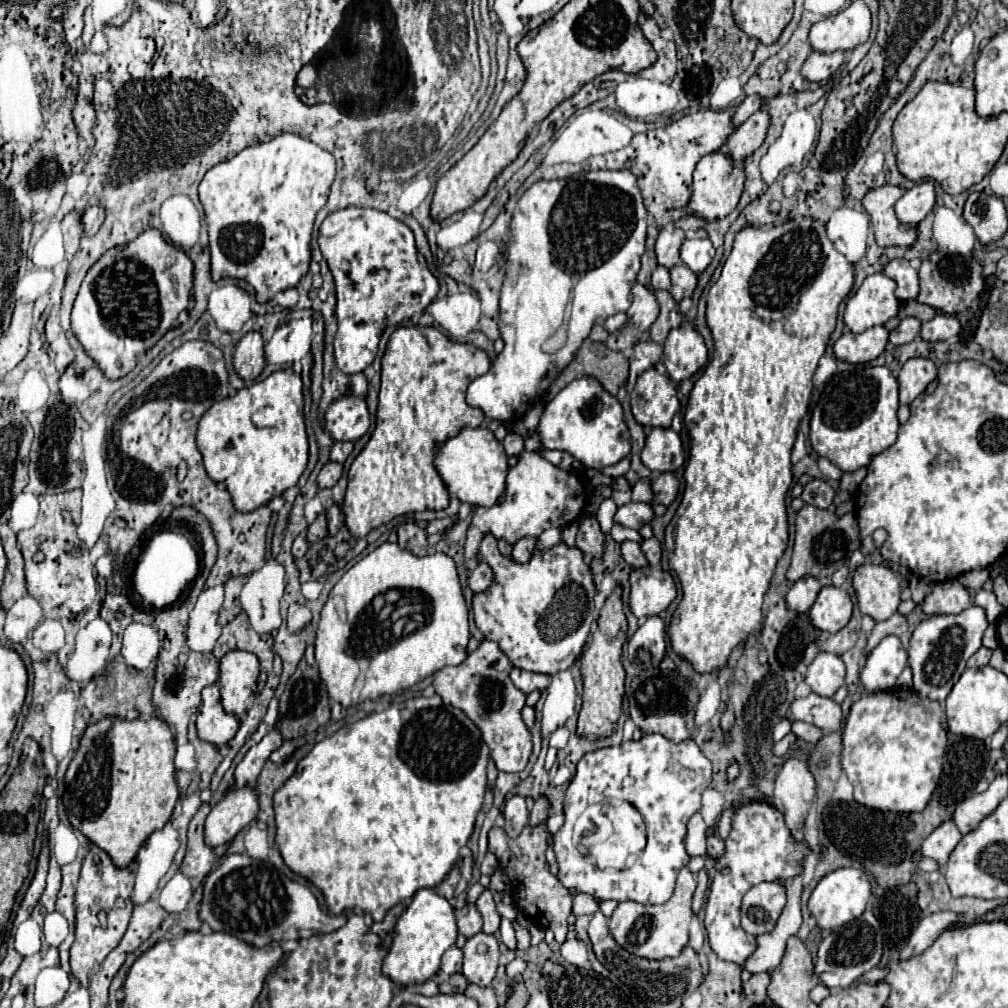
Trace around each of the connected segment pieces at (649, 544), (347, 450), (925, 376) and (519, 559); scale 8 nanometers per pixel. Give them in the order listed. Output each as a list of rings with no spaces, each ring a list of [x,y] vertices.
[[[656,537],[646,539],[646,541],[640,543],[640,547],[642,547],[642,551],[644,551],[644,555],[646,555],[648,563],[650,563],[650,567],[658,567],[660,565],[660,543],[658,543],[658,539]]]
[[[336,441],[334,447],[332,447],[332,453],[330,453],[330,461],[344,463],[350,453],[352,453],[352,443],[350,441]]]
[[[908,359],[898,375],[900,403],[910,405],[930,381],[938,375],[938,367],[930,359]]]
[[[520,539],[516,545],[514,545],[514,551],[512,551],[512,559],[516,563],[528,563],[532,559],[532,553],[534,553],[534,543],[536,539]]]

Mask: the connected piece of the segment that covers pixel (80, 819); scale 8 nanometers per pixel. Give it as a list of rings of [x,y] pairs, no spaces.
[[[104,717],[82,733],[66,771],[64,807],[70,823],[104,849],[116,867],[128,867],[140,845],[172,817],[180,797],[174,769],[176,741],[166,721]]]

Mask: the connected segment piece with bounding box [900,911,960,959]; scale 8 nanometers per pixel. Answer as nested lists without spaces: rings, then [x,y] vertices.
[[[940,911],[940,913],[926,915],[918,923],[918,927],[914,929],[914,933],[910,935],[908,945],[900,953],[900,959],[908,959],[912,955],[922,953],[926,947],[930,947],[938,939],[940,933],[944,933],[950,925],[956,925],[958,921],[960,921],[960,915],[952,913],[952,911]]]

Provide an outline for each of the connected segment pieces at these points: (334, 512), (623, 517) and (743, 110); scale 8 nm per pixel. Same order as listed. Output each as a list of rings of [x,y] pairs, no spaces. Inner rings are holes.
[[[338,505],[330,507],[330,509],[326,511],[326,515],[328,515],[328,529],[330,529],[330,535],[336,535],[338,529],[342,527],[342,511],[340,511],[340,507],[338,507]]]
[[[626,503],[614,515],[616,523],[630,527],[630,529],[640,529],[652,519],[654,519],[654,509],[648,503]]]
[[[752,95],[752,97],[746,97],[744,101],[742,101],[742,105],[738,107],[738,111],[736,111],[736,115],[734,115],[734,119],[732,119],[732,123],[734,125],[740,125],[740,123],[744,123],[752,113],[756,113],[760,107],[764,105],[764,99],[762,97],[756,97],[756,95]]]

